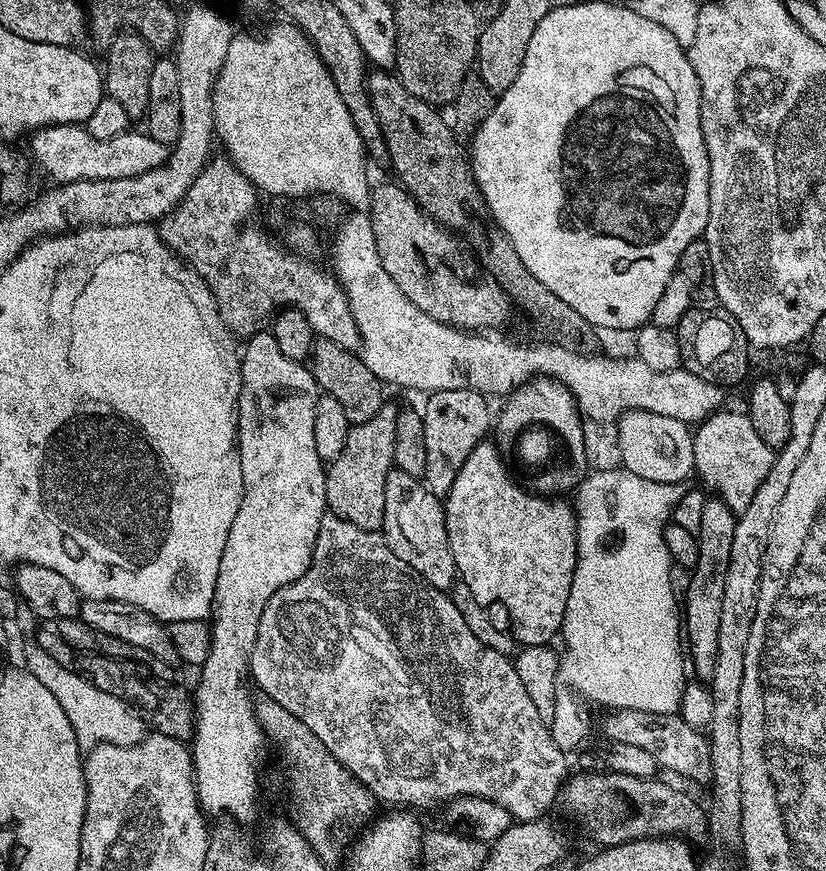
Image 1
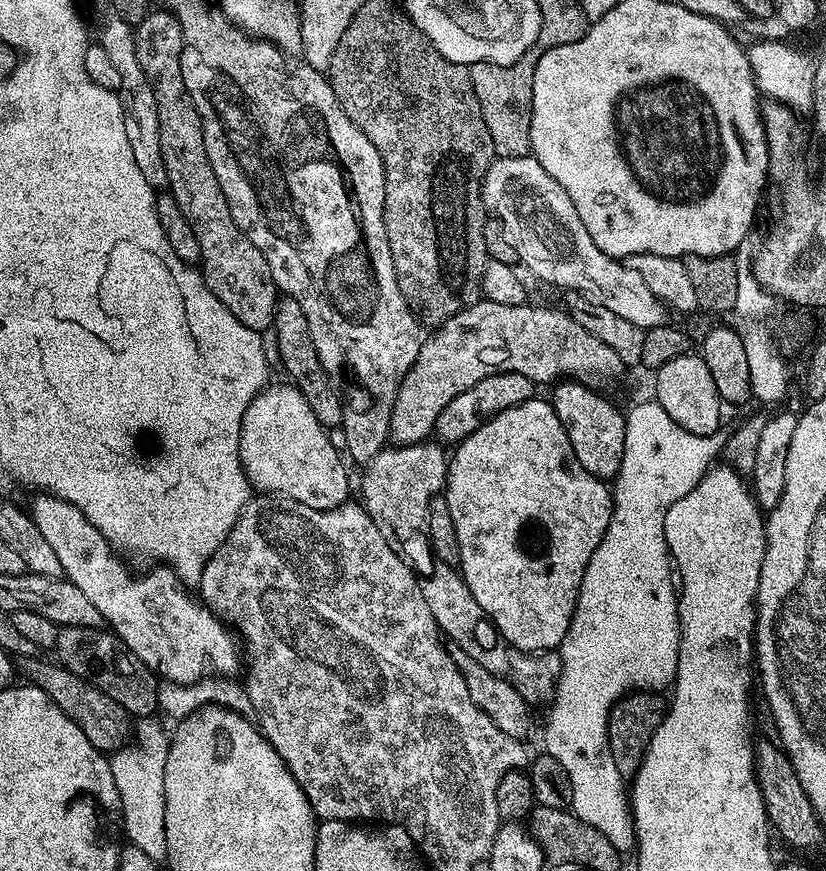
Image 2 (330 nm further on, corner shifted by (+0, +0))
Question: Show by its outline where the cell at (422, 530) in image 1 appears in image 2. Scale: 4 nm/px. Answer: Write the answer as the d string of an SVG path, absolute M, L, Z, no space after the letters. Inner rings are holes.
M437 563L436 569L430 575L423 577L420 585L422 598L426 598L426 606L430 606L430 614L434 614L434 622L445 637L453 641L455 647L466 650L474 662L486 666L495 676L504 676L508 670L510 655L507 647L500 648L502 637L492 621L488 619L482 606L474 602L474 594L470 594L470 586L466 586L463 576L455 567Z

